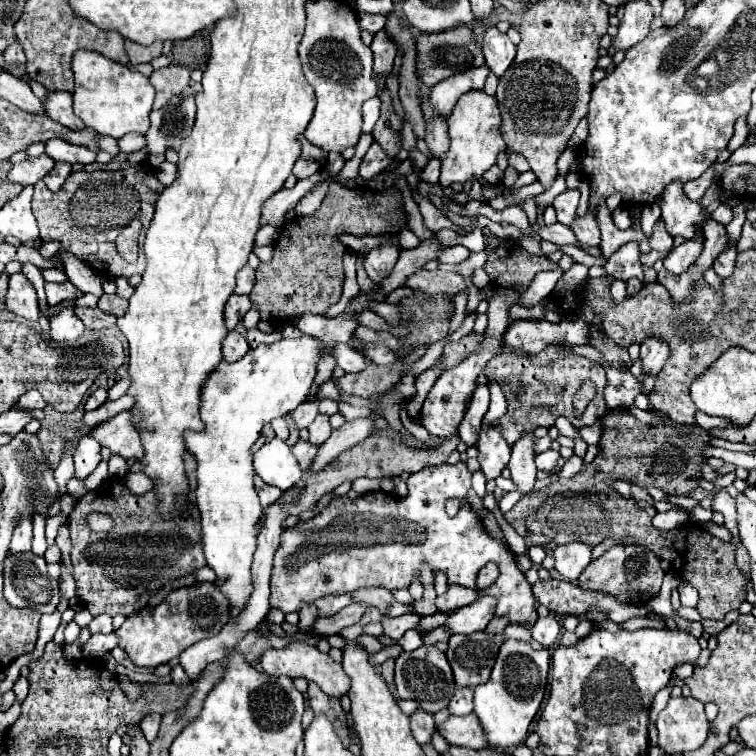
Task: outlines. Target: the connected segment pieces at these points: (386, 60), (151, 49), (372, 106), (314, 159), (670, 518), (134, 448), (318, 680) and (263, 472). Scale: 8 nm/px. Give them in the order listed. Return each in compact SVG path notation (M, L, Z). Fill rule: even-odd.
M379 30L379 32L373 36L371 50L373 50L373 54L375 54L373 70L375 70L377 78L385 78L387 74L391 74L391 70L393 70L393 60L395 60L395 54L397 54L397 46L395 46L395 42L391 40L391 36L387 34L387 30Z
M127 40L127 42L125 42L125 50L127 50L127 54L129 54L129 62L131 62L131 64L143 64L143 62L151 62L153 58L161 56L163 42L155 42L155 44L151 44L151 46L143 48L143 46L139 46L139 44Z
M371 98L363 104L362 108L362 133L371 133L380 117L379 98Z
M299 136L299 142L303 146L303 152L293 166L293 174L297 176L297 180L309 178L311 174L319 172L321 166L325 166L325 162L327 162L327 152L325 150L313 146L309 140L305 140L305 136Z
M671 508L667 512L659 512L653 518L653 526L659 530L673 530L689 522L689 514L685 508Z
M121 412L107 422L97 424L91 430L91 436L105 448L109 448L113 454L129 460L141 460L143 458L143 446L139 440L139 432L131 424L131 414Z
M291 642L281 650L275 648L265 650L265 654L261 656L261 666L271 676L287 676L291 680L307 678L309 682L315 682L327 696L335 696L335 698L343 698L349 692L349 684L351 684L341 664L333 662L329 654L321 654L315 646L309 646L305 642Z
M273 438L255 452L255 472L263 482L281 488L283 492L301 480L301 468L289 446Z

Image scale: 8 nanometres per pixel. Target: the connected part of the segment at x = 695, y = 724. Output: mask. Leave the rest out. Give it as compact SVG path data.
M693 696L685 698L671 698L665 706L665 710L659 714L657 718L657 730L659 730L659 746L663 752L667 754L677 754L677 752L685 752L685 750L697 750L703 746L703 742L707 740L709 734L709 720L703 712L705 704Z

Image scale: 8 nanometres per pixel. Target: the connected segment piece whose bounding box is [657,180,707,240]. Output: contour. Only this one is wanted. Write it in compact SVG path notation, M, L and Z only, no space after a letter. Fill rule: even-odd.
M679 180L667 184L657 202L663 212L661 218L665 220L671 236L683 236L687 240L701 236L701 226L707 222L707 216L703 216L703 208L697 202L691 202L685 196Z

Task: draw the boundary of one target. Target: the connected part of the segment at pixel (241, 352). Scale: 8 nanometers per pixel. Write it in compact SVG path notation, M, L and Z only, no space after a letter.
M231 330L225 338L223 338L223 356L227 360L239 360L247 354L249 346L247 346L247 340L237 332L237 330Z

